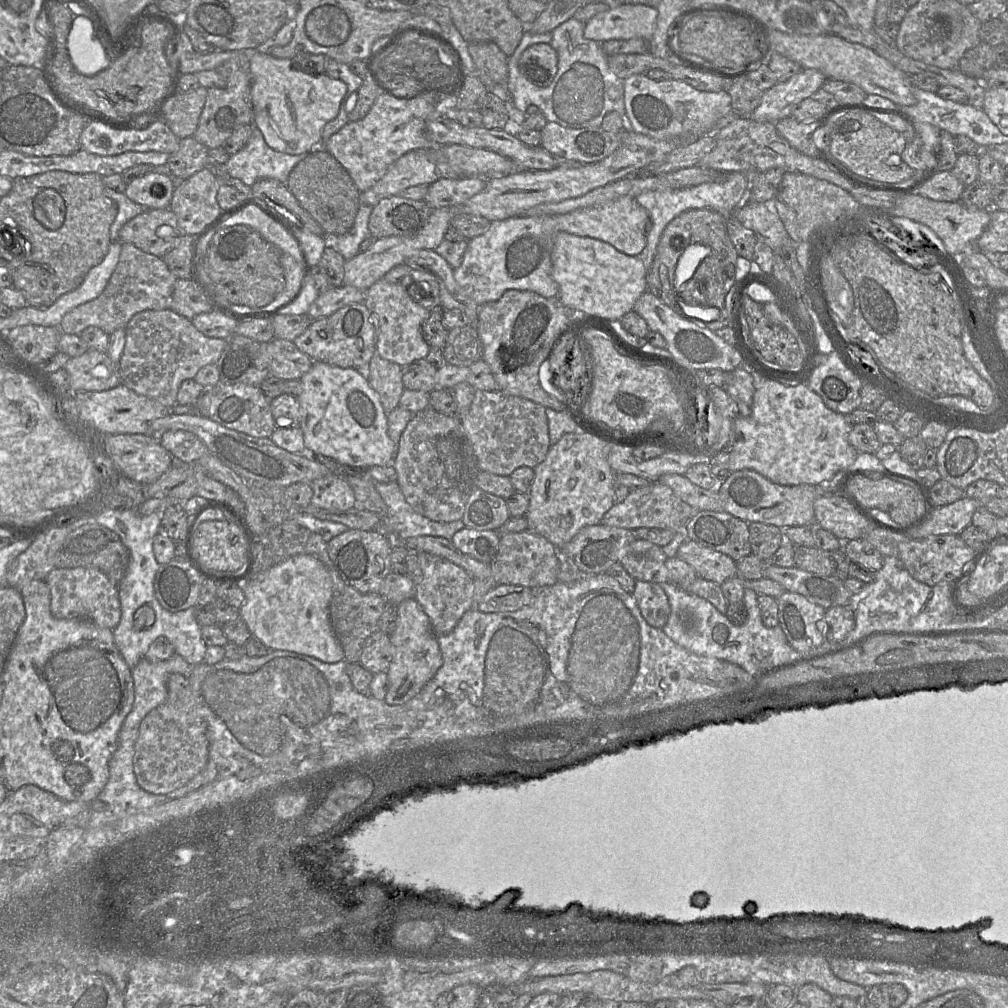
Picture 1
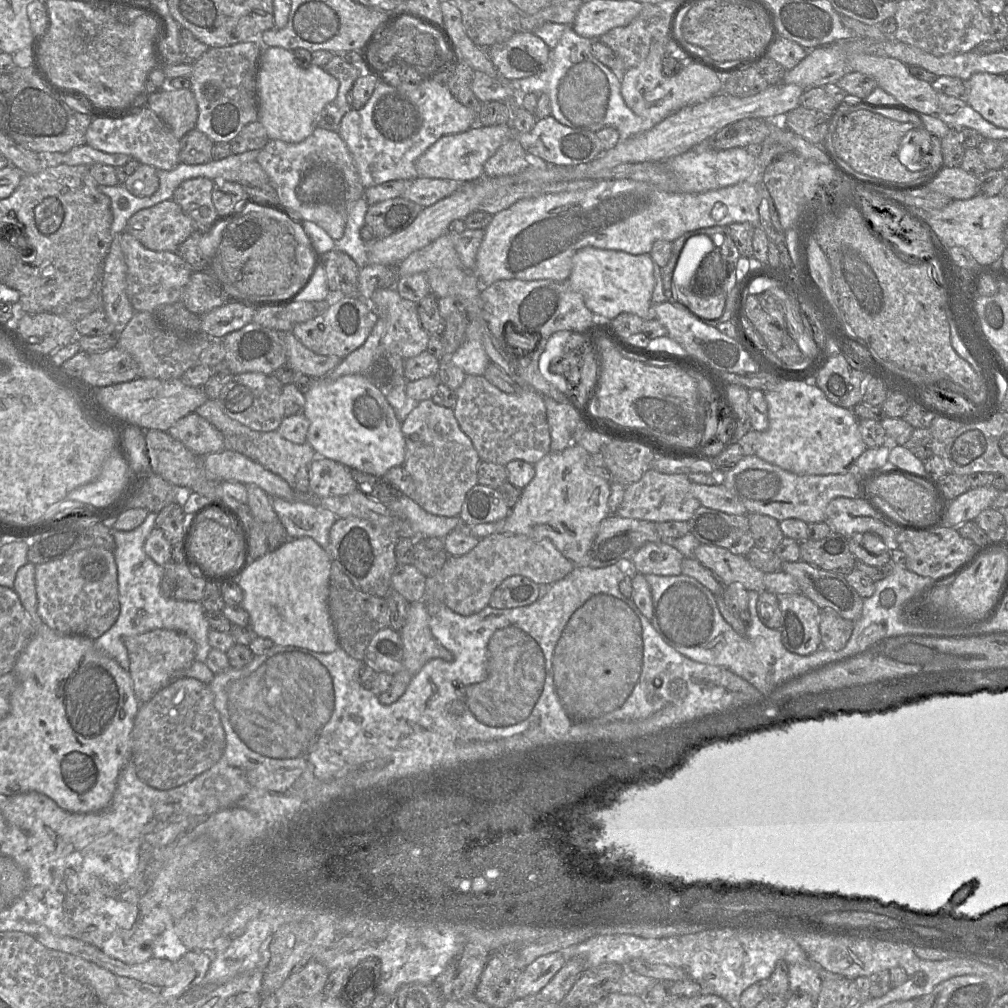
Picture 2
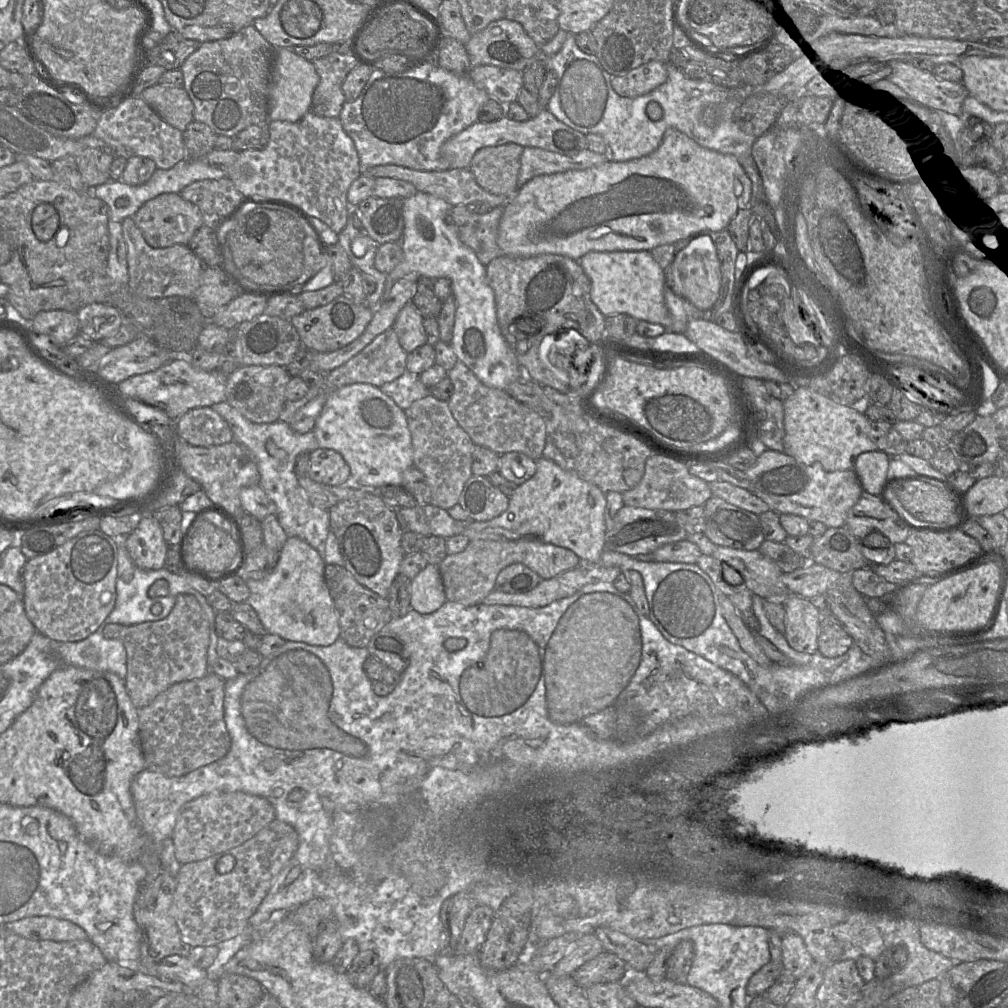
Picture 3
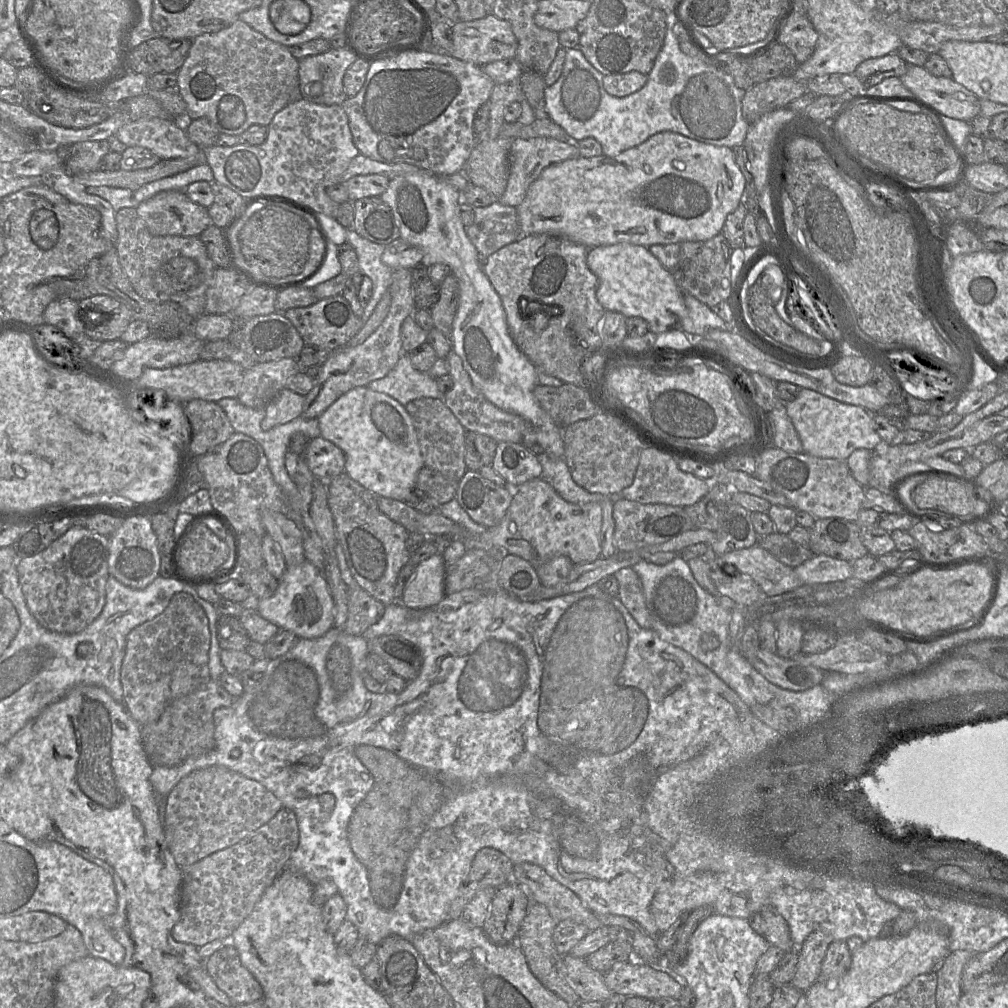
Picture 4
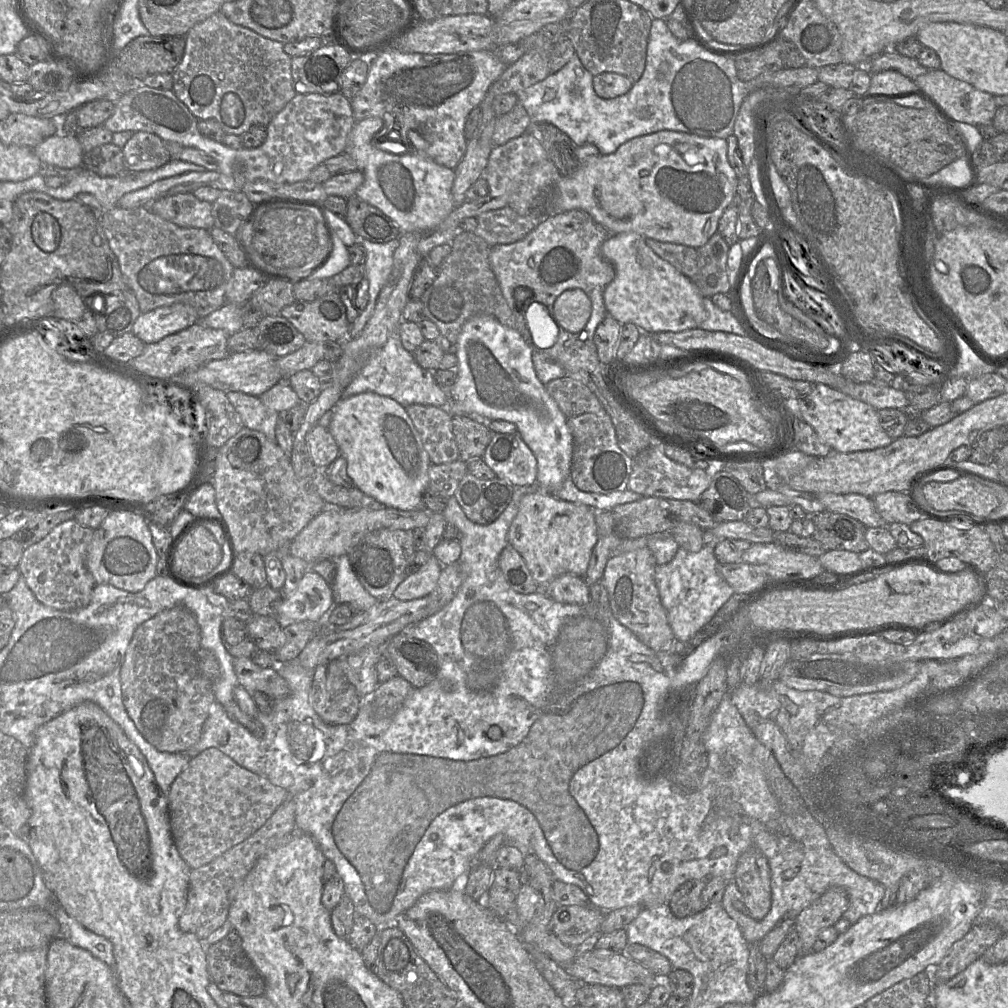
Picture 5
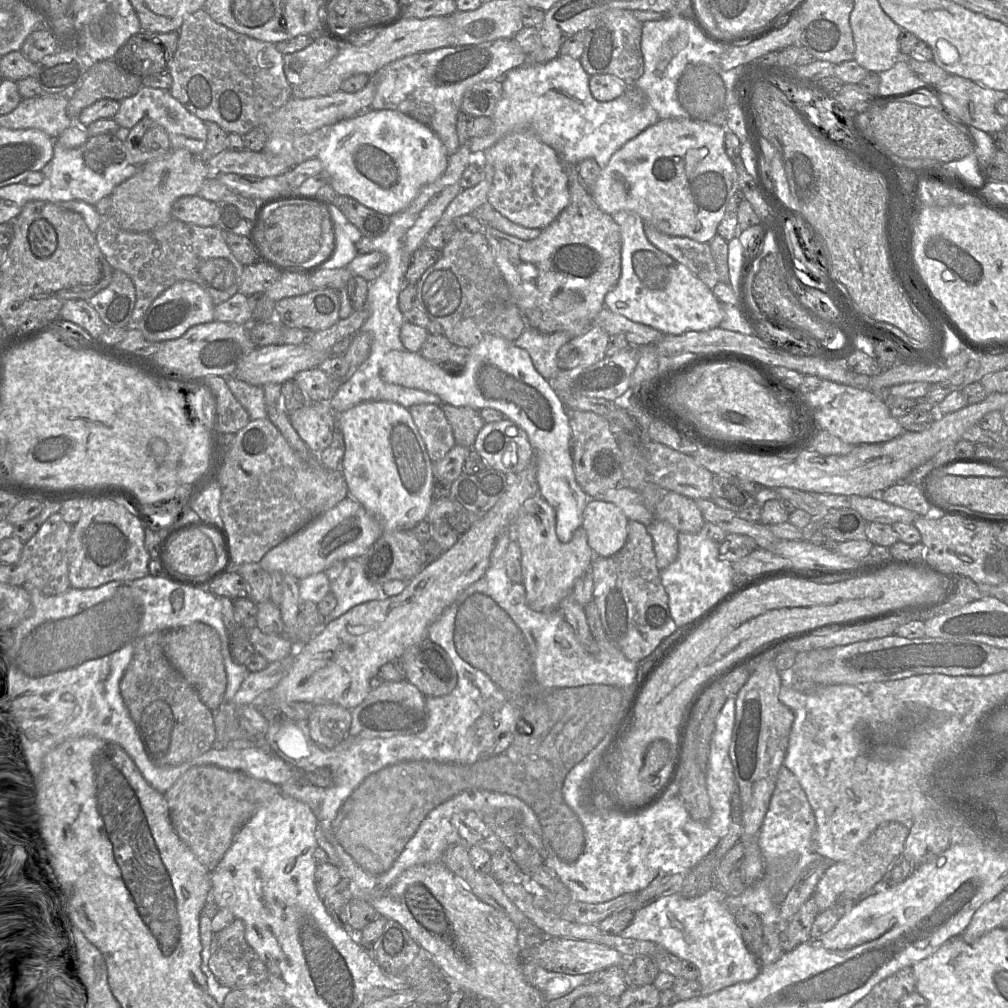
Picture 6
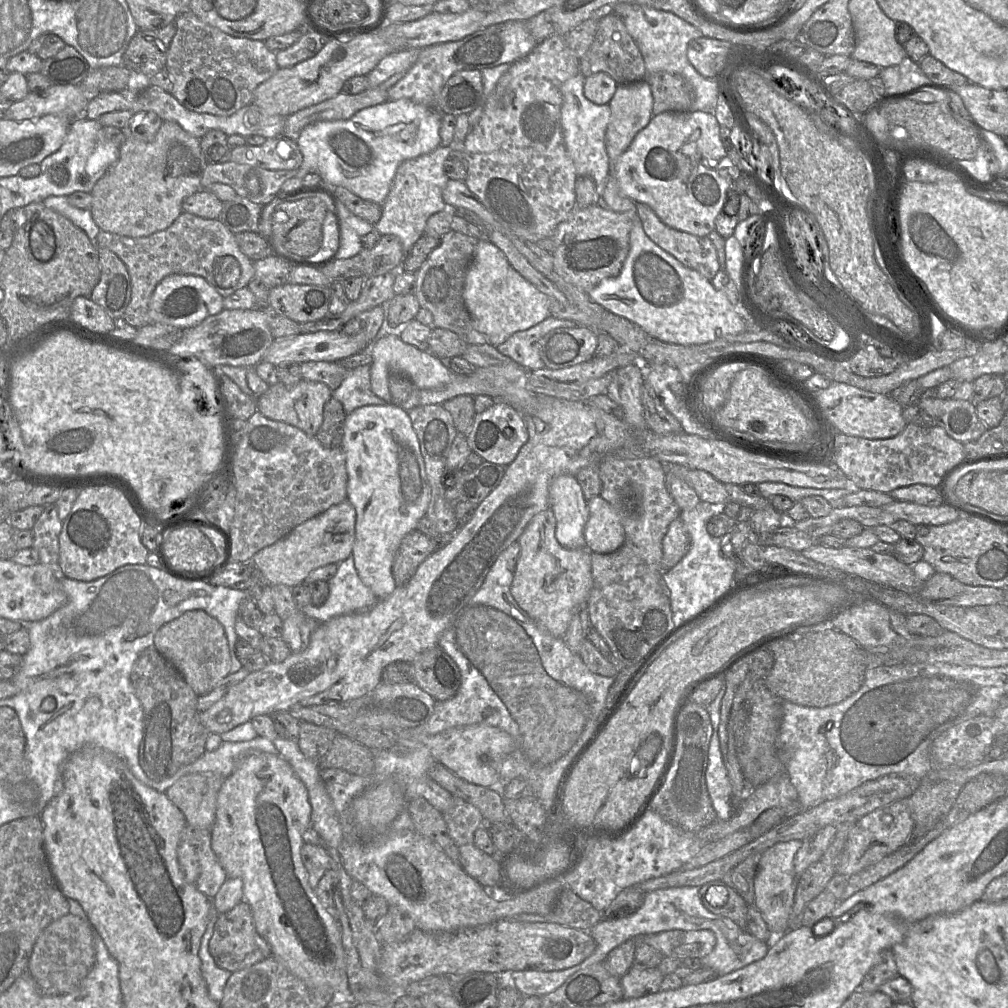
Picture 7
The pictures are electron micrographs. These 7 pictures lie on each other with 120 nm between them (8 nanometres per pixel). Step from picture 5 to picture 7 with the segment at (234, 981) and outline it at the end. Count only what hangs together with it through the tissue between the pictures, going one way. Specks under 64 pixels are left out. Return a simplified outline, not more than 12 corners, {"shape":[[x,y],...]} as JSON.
{"shape":[[241,900],[218,914],[209,941],[215,964],[231,973],[271,949]]}

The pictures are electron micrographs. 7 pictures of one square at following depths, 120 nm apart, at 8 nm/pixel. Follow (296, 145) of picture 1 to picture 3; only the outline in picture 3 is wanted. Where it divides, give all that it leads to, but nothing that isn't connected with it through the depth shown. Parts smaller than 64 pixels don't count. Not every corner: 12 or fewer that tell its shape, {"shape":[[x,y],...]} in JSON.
{"shape":[[293,48],[275,52],[269,121],[311,110],[319,75]]}

